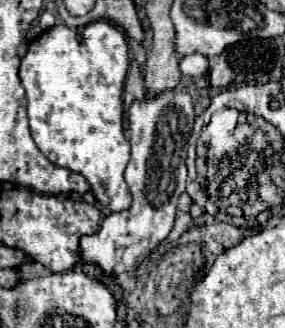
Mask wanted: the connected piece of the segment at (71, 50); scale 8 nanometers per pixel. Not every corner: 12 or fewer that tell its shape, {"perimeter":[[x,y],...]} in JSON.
{"perimeter":[[64,24],[20,64],[32,138],[128,210],[122,28]]}

